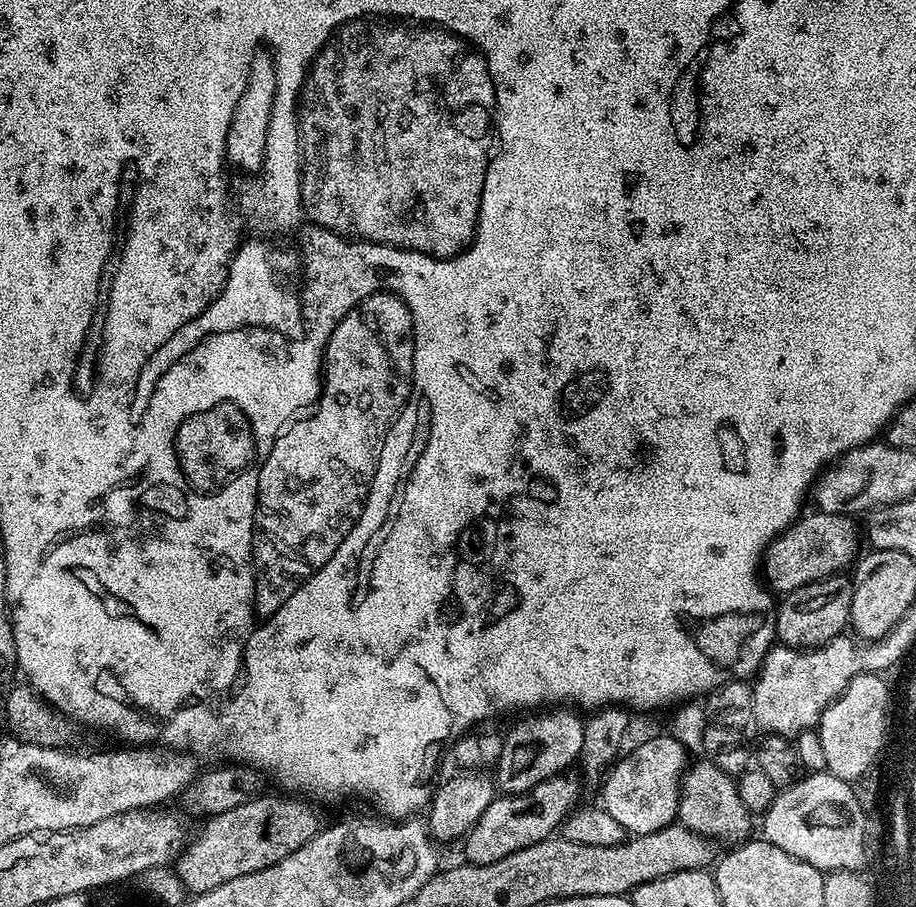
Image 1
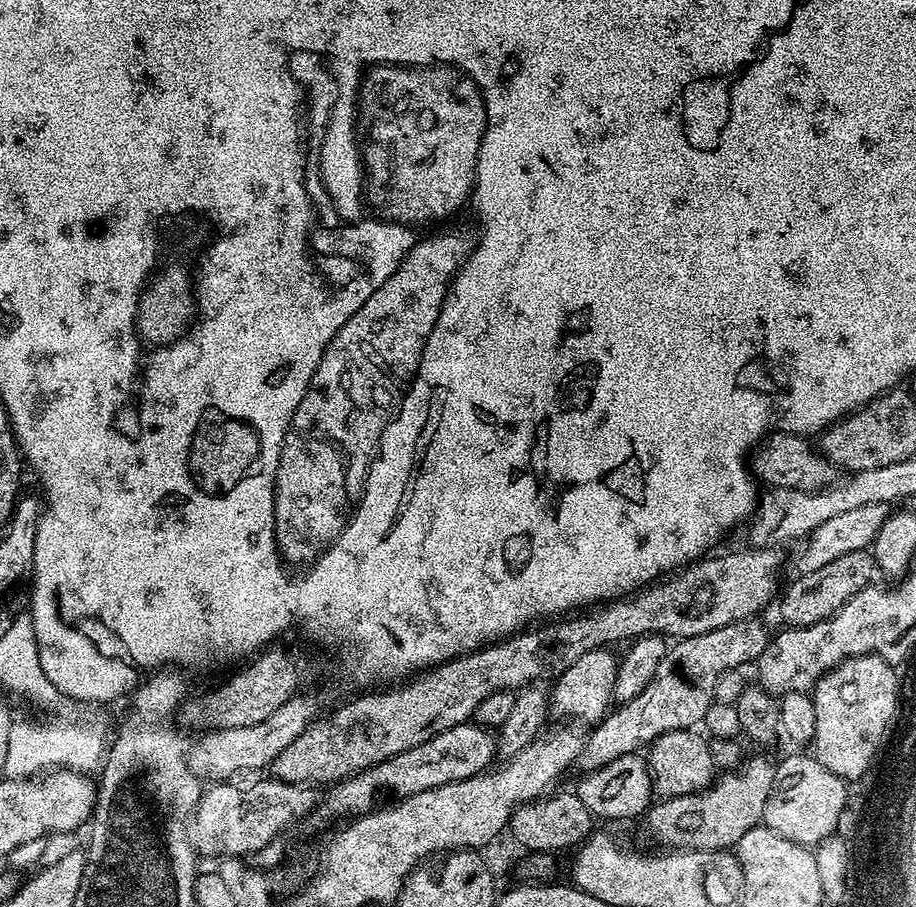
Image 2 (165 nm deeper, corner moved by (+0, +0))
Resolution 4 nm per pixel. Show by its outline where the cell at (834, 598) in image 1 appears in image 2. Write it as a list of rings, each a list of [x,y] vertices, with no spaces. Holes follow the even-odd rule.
[[[854,550],[850,554],[842,554],[842,558],[834,558],[834,562],[822,566],[822,570],[814,570],[805,576],[796,576],[793,584],[785,592],[783,589],[778,600],[780,616],[785,620],[783,623],[790,628],[801,628],[830,618],[838,610],[842,610],[842,606],[846,606],[846,602],[850,602],[854,594],[858,594],[864,587],[873,583],[877,572],[871,551]]]

